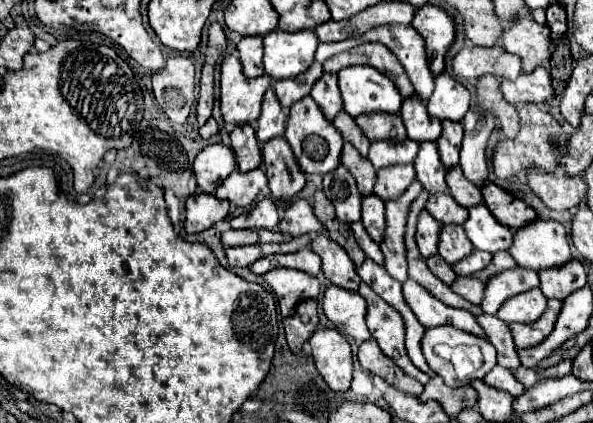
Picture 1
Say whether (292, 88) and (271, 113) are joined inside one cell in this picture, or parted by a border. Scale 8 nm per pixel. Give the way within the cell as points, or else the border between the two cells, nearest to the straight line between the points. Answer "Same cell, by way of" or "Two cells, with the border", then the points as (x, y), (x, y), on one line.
Two cells, with the border (272, 86), (275, 95), (277, 96), (279, 103), (281, 104), (281, 107), (285, 111), (287, 111)

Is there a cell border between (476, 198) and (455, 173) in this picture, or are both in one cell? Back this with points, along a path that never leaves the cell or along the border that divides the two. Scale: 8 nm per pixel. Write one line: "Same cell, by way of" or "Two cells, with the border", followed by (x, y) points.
Same cell, by way of (476, 194), (458, 184)

